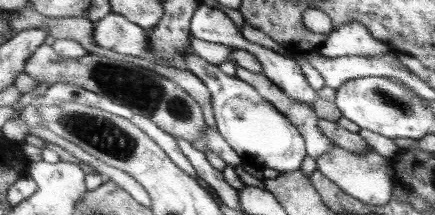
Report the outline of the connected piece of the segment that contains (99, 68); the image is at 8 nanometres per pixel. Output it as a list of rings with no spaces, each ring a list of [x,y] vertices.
[[[44,43],[26,60],[23,73],[38,81],[50,82],[51,85],[58,82],[78,84],[88,91],[127,105],[134,113],[149,117],[160,129],[175,138],[181,137],[193,143],[205,129],[206,122],[201,107],[182,86],[157,72],[126,61],[88,53],[79,57],[78,61],[72,61],[70,58],[60,57],[51,45]]]

